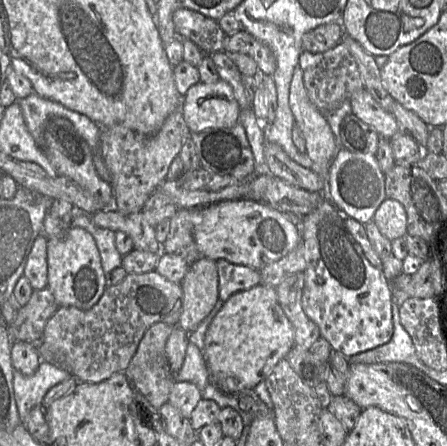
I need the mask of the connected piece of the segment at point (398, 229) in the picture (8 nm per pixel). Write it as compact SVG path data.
M386 198L376 210L372 221L381 234L391 241L407 235L407 214L397 200Z

